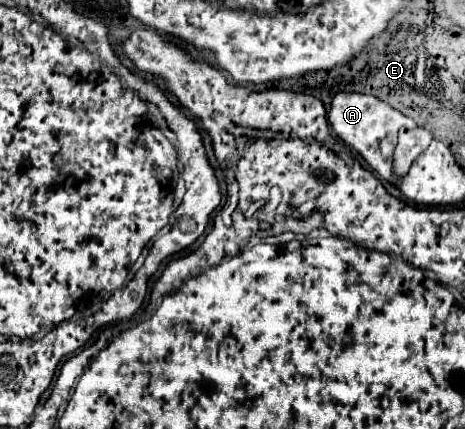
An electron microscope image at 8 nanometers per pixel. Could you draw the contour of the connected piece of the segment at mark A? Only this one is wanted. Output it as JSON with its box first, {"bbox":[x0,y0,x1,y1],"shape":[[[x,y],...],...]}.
{"bbox":[328,92,416,180],"shape":[[[338,92],[332,100],[328,120],[334,128],[334,132],[348,146],[358,150],[358,154],[368,162],[368,166],[376,174],[380,174],[384,180],[392,178],[392,154],[394,154],[394,148],[398,142],[400,128],[416,126],[416,122],[412,118],[400,114],[398,110],[394,110],[386,102],[378,100],[376,96],[366,96],[366,94],[358,94],[358,92]]]}

